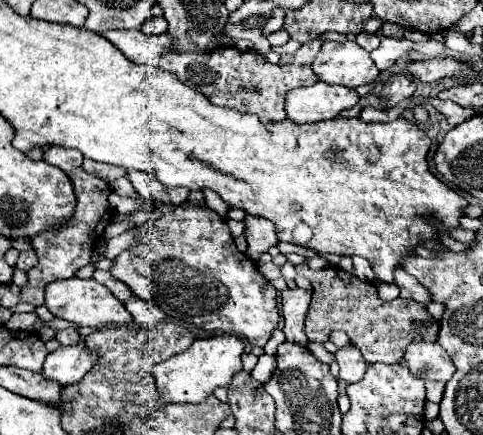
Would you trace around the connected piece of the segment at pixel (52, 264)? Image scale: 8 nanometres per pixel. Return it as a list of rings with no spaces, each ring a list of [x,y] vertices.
[[[48,147],[44,151],[44,161],[60,167],[72,179],[78,205],[76,205],[72,221],[68,221],[64,227],[56,227],[54,231],[44,231],[44,233],[36,235],[36,239],[32,239],[32,245],[38,253],[38,265],[32,267],[32,271],[28,271],[28,283],[20,291],[22,303],[32,303],[36,307],[44,305],[44,287],[48,283],[74,277],[80,267],[88,265],[92,259],[92,249],[96,247],[106,225],[112,221],[112,207],[106,199],[110,195],[110,185],[106,185],[100,177],[86,173],[82,169],[82,159],[84,159],[84,155],[76,149]]]

